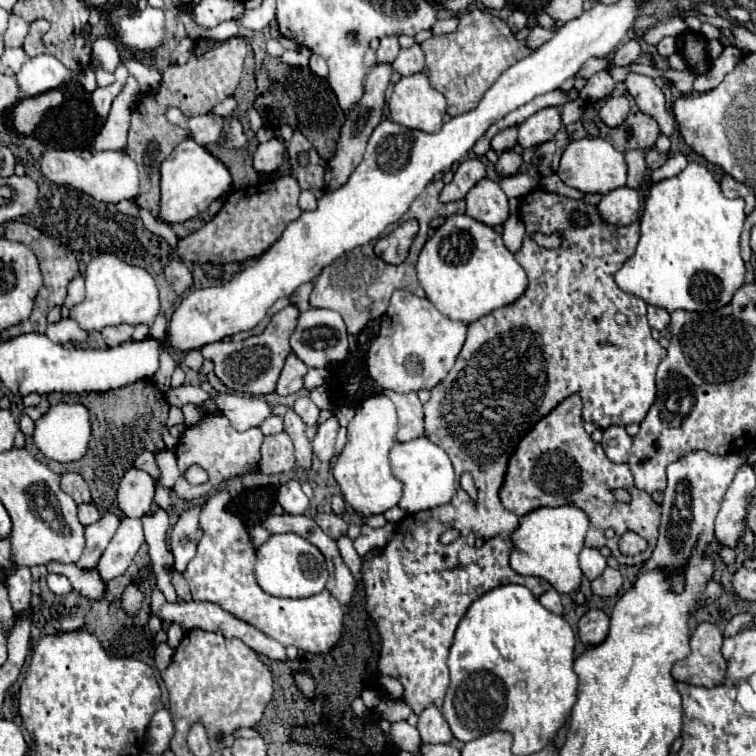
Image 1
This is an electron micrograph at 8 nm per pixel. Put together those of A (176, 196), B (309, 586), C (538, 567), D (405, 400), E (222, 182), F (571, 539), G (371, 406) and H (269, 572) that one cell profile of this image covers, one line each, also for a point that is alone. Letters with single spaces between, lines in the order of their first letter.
A E
B H
C F
D
G

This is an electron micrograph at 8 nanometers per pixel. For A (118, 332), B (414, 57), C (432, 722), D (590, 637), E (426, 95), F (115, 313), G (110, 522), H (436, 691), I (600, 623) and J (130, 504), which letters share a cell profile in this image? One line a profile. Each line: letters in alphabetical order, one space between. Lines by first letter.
A
B
C
D I
E
F
G
H
J

